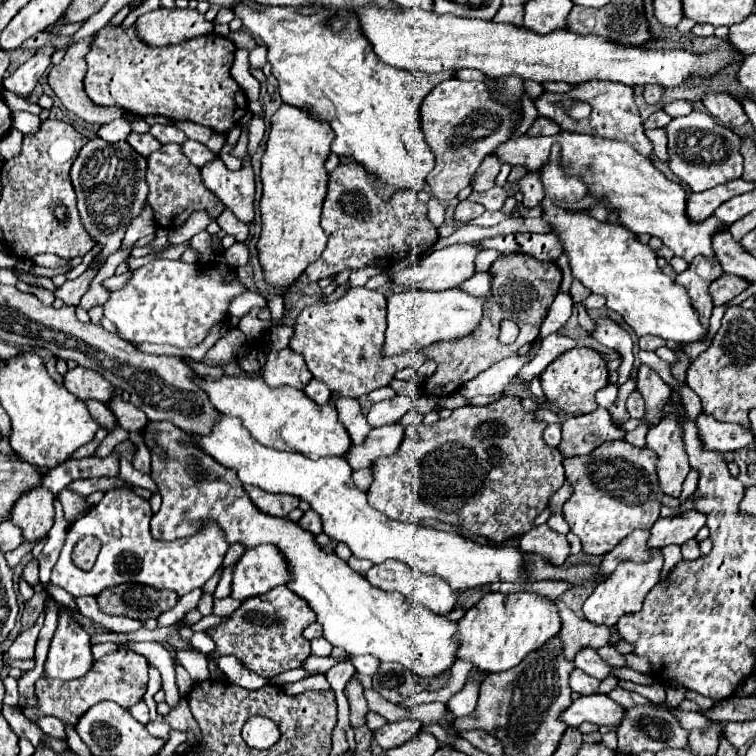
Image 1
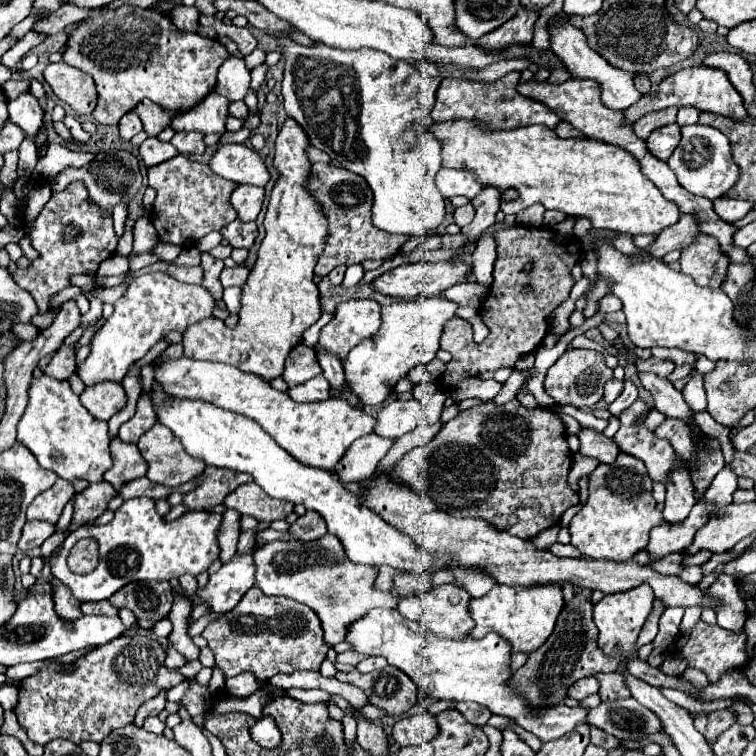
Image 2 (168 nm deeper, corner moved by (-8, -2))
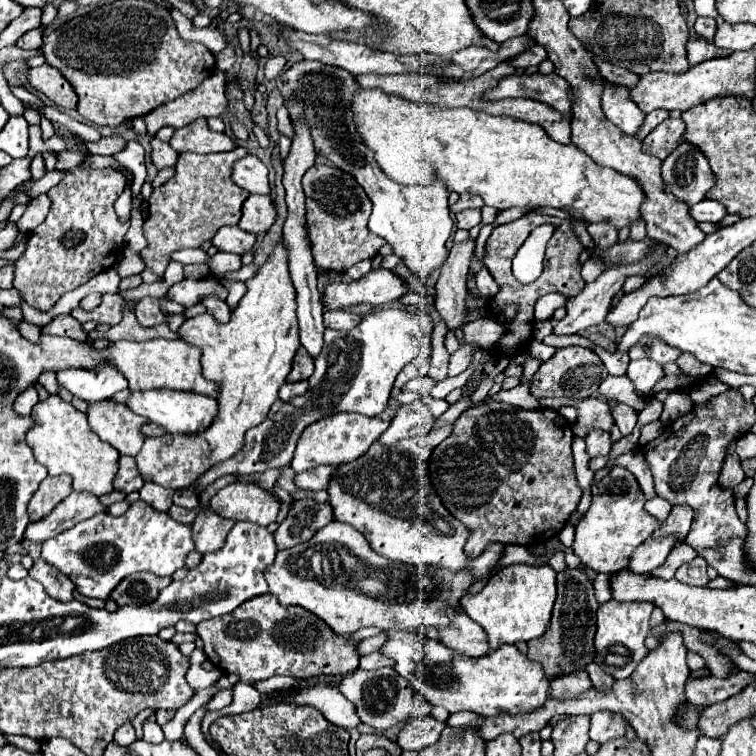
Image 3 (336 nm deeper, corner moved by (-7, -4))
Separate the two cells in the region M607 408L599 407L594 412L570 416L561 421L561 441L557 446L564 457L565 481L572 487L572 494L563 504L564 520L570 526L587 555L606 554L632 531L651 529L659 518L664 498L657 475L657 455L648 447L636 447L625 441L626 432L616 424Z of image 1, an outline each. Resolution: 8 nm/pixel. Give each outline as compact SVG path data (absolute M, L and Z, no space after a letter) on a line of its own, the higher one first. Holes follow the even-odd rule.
M607 408L570 416L561 421L561 441L557 446L563 457L585 455L600 444L625 440L626 432L616 424Z
M625 440L609 441L589 454L564 457L563 468L572 494L564 502L562 513L571 532L580 538L582 550L587 555L606 554L632 531L651 529L658 520L665 494L661 491L657 475L657 455L650 448L636 447Z

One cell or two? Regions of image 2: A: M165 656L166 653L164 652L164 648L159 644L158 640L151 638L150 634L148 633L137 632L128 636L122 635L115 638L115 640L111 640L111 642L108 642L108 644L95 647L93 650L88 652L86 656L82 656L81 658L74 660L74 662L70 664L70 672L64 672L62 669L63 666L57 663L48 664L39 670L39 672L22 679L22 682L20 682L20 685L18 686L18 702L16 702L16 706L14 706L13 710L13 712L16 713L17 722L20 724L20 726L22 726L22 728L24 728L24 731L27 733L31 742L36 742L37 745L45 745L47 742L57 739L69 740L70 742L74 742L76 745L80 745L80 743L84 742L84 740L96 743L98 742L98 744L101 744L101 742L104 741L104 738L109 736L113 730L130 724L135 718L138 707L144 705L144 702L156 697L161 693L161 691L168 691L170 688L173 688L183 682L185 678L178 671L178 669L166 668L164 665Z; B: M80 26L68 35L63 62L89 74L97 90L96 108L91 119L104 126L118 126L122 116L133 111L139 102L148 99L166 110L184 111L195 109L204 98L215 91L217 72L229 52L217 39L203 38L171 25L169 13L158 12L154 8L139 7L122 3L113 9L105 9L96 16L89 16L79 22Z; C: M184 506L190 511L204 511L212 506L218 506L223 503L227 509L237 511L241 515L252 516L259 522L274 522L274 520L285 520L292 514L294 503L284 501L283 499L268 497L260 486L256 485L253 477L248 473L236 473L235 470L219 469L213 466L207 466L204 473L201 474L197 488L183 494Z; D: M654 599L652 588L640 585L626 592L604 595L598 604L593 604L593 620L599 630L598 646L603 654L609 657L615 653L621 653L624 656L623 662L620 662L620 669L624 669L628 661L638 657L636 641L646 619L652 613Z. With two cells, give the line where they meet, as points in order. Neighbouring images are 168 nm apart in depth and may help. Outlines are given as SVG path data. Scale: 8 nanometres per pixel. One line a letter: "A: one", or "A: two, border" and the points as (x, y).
A: one
B: one
C: two, border (252, 481), (240, 484), (223, 502)
D: one

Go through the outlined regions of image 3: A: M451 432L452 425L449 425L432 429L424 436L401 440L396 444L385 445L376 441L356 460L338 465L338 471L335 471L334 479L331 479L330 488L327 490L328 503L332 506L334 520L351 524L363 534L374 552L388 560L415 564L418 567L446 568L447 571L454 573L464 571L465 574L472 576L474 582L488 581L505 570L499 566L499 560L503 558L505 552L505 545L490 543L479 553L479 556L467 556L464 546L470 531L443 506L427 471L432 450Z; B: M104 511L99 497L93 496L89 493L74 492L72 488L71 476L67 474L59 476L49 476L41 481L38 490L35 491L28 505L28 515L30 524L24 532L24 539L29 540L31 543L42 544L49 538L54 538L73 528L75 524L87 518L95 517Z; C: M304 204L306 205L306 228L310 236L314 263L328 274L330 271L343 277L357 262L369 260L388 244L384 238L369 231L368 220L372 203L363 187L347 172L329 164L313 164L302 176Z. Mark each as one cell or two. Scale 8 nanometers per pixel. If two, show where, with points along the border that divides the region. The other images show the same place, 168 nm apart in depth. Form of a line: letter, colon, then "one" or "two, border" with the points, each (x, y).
A: one
B: two, border (72, 490), (48, 514), (30, 522)
C: one

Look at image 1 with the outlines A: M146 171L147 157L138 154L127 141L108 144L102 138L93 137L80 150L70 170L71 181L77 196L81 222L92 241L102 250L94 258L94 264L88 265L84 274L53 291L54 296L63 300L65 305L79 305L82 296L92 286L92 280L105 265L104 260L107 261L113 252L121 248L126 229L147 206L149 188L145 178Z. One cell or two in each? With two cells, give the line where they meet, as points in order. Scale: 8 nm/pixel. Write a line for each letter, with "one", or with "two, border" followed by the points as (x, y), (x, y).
A: one

